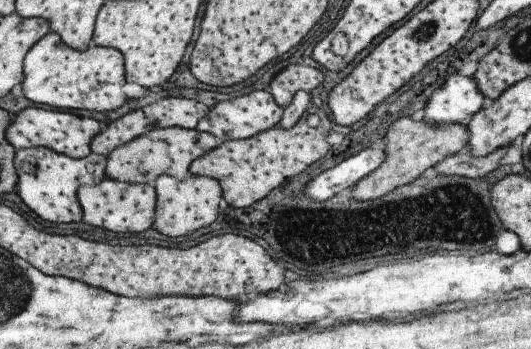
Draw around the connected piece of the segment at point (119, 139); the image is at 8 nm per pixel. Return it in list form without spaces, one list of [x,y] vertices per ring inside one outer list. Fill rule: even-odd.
[[[162,98],[154,104],[147,105],[141,109],[125,114],[123,117],[110,123],[107,130],[95,135],[91,141],[91,152],[106,157],[115,148],[123,146],[142,134],[147,134],[151,129],[164,129],[169,127],[181,127],[184,129],[195,129],[197,123],[209,111],[207,105],[197,100],[187,98]]]

